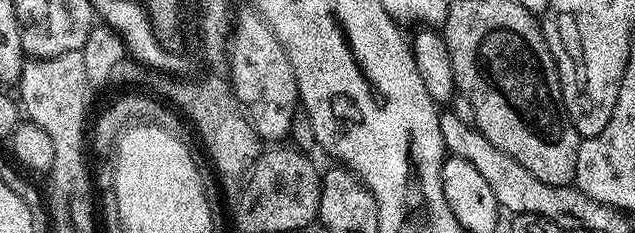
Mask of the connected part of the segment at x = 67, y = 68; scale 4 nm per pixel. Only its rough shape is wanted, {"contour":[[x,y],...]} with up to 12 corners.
{"contour":[[80,52],[29,59],[23,115],[54,146],[51,187],[84,204],[90,85]]}

